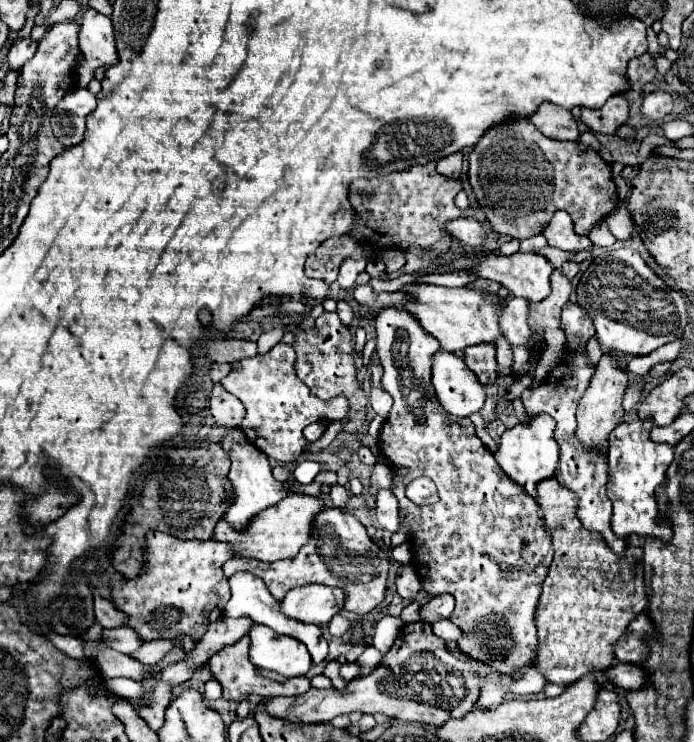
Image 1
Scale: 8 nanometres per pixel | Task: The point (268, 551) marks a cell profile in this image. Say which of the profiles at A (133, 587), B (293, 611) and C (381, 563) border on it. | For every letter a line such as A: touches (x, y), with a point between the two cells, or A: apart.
A: touches (227, 543)
B: apart
C: touches (285, 558)

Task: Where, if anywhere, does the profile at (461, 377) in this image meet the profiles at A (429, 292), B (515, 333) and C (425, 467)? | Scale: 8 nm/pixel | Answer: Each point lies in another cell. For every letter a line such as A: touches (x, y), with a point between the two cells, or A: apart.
A: touches (446, 350)
B: apart
C: touches (436, 393)

